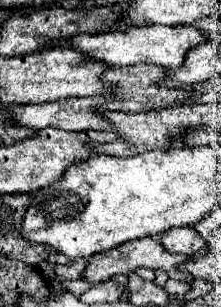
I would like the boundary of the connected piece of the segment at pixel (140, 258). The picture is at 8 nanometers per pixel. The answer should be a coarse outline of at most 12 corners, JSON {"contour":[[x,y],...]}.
{"contour":[[155,238],[131,240],[89,258],[93,284],[135,268],[163,270],[189,282],[181,270],[197,256],[171,254]]}

